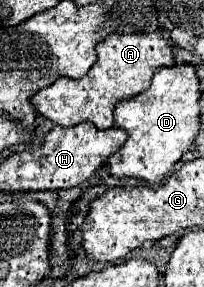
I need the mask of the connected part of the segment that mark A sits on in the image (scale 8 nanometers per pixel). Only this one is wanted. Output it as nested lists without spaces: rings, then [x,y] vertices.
[[[160,30],[150,34],[110,34],[96,46],[96,52],[98,60],[84,78],[58,78],[54,84],[32,96],[32,104],[42,116],[58,126],[94,122],[100,130],[112,128],[116,104],[144,92],[156,68],[174,64],[172,48]]]

